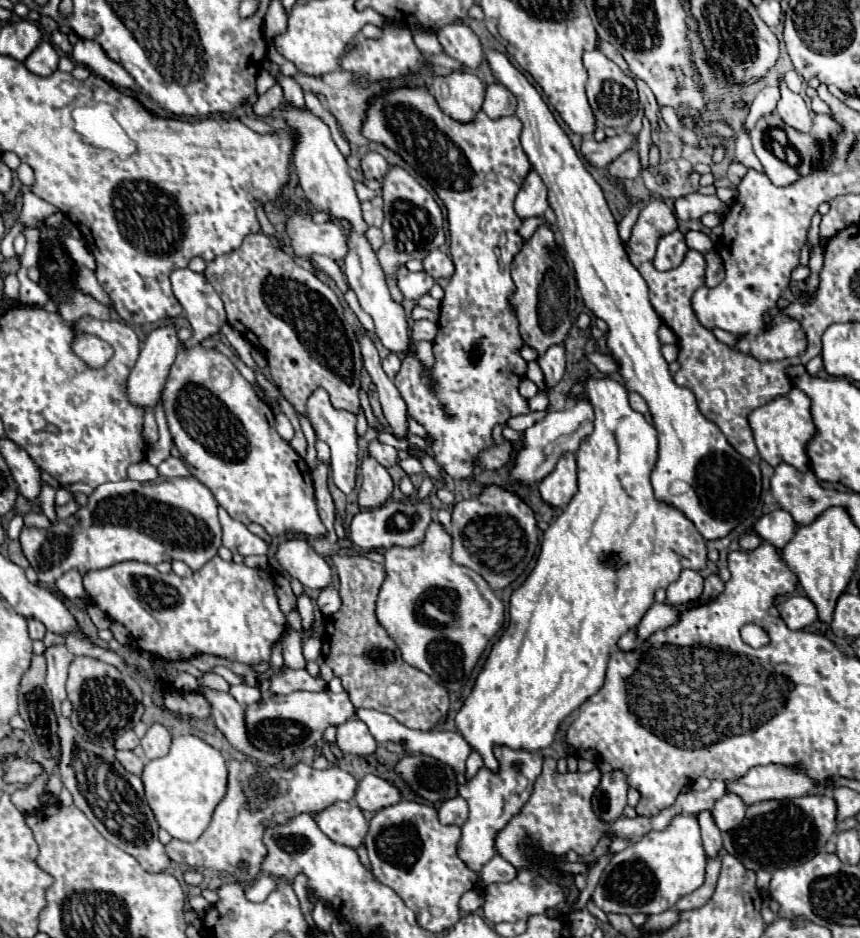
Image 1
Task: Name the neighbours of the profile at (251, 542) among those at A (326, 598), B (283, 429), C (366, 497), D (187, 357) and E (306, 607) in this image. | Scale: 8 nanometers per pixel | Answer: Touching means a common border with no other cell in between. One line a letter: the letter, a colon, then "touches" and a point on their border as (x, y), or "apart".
A: apart
B: apart
C: apart
D: touches (231, 516)
E: apart

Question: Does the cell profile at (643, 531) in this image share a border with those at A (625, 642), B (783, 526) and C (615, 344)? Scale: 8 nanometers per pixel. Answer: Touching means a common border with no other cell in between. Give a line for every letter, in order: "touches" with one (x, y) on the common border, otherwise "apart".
A: touches (623, 634)
B: apart
C: touches (668, 502)

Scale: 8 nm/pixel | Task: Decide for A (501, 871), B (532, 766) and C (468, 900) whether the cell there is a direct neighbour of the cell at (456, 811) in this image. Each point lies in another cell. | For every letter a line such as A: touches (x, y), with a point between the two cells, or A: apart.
A: apart
B: touches (468, 809)
C: apart

